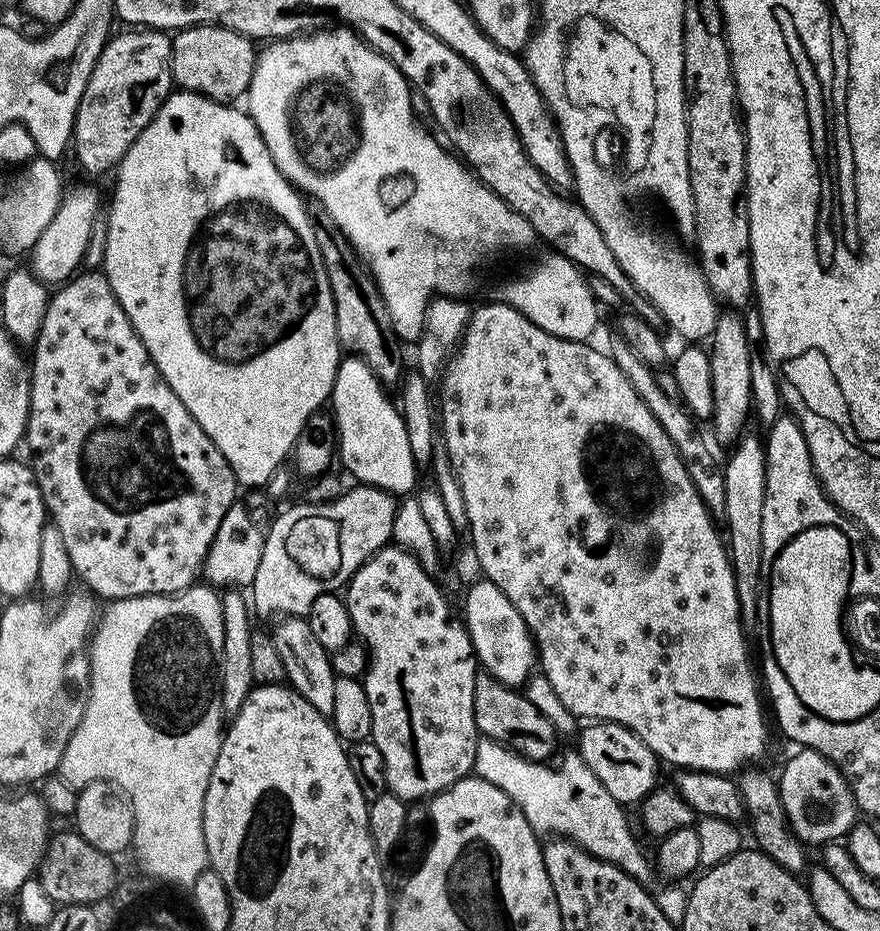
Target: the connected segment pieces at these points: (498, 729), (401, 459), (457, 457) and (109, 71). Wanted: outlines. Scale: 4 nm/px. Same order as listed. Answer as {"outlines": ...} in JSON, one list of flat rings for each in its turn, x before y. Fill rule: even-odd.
{"outlines":[[[481,671,474,686,474,722,477,729,482,730,487,739,496,741,511,752,517,752,522,758,551,761,556,752,556,728,551,718,534,701,520,694,497,682,489,672]],[[349,355,341,359,330,397,334,448,338,453,338,464,353,476,356,484,369,484,397,498,404,498,417,491,418,467,410,450,400,409,384,392,387,392,385,385,359,356]],[[484,302,484,303,481,303,481,304,484,304,484,305,482,305,482,306,481,306,481,308,480,308,480,309,478,309,478,310,477,310,477,308,476,308,476,309,475,309,475,311,473,311,473,312,472,312,472,313,471,313,471,316,470,316,470,317,469,317,469,319,468,319,468,324,467,324,467,325,466,325,466,326,465,326,465,328,464,328,464,332,463,332,463,336,462,336,462,337,461,337,461,338,460,338,460,340,459,340,459,343,458,343,458,347,457,347,457,348,456,348,456,350,455,350,455,353,454,353,454,355,453,355,453,356,452,356,452,357,451,357,451,359,450,359,450,360,449,360,449,361,448,361,448,363,447,363,447,365,446,365,446,367,445,367,445,368,444,368,444,370,443,370,443,373,442,373,442,375,441,375,441,376,440,376,440,377,439,377,439,380,438,380,438,384,440,384,440,402,439,402,439,398,438,398,438,428,439,428,439,431,440,431,440,432,441,432,441,433,442,433,442,431,444,431,444,448,445,448,445,450,446,450,446,451,448,451,448,460,449,460,449,462,450,462,450,463,452,463,452,468,453,468,453,470,454,470,454,471,456,471,456,484,457,484,457,486,458,486,458,487,460,487,460,496,461,496,461,498,462,498,462,499,464,499,464,516,465,516,465,518,466,518,466,519,468,519,468,528,469,528,469,530,470,530,470,531,472,531,472,541,470,541,470,547,471,547,471,548,472,548,472,549,473,549,473,550,474,550,474,551,476,551,476,552,477,552,477,556,478,556,478,562,479,562,479,563,480,563,480,569,479,569,479,571,480,571,480,572,481,572,481,573,483,573,483,575,484,575,484,576,485,576,485,577,487,577,487,579,490,579,490,580,492,580,492,581,493,581,493,582,494,582,494,586,498,586,498,590,502,590,502,594,506,594,506,598,510,598,510,602,514,602,514,606,515,606,515,607,516,607,516,609,517,609,517,610,518,610,518,614,522,614,522,618,523,618,523,619,524,619,524,620,525,620,525,621,526,621,526,622,527,622,527,623,528,623,528,631,529,631,529,632,531,632,531,634,532,634,532,639,533,639,533,640,535,640,535,642,536,642,536,650,537,650,537,653,538,653,538,664,539,664,539,667,540,667,540,668,541,668,541,669,542,669,542,668,543,668,543,667,544,667,544,676,545,676,545,678,546,678,546,679,548,679,548,684,549,684,549,686,550,686,550,687,552,687,552,692,553,692,553,694,554,694,554,695,556,695,556,700,557,700,557,702,558,702,558,703,560,703,560,704,561,704,561,706,562,706,562,707,564,707,564,708,565,708,565,710,566,710,566,711,568,711,568,712,573,712,573,714,574,714,574,715,576,715,576,716,585,716,585,718,586,718,586,719,584,719,584,720,585,720,585,721,588,721,588,722,595,722,595,721,608,721,608,722,610,722,610,723,618,723,618,724,622,724,622,725,624,725,624,726,625,726,625,727,627,727,627,728,629,728,629,730,630,730,630,731,632,731,632,732,633,732,633,733,634,733,634,734,635,734,635,735,636,735,636,736,637,736,637,738,639,738,639,739,640,739,640,740,641,740,641,741,642,741,642,742,643,742,643,743,644,743,644,744,645,744,645,746,647,746,647,747,648,747,648,748,649,748,649,749,650,749,650,750,651,750,651,751,652,751,652,752,653,752,653,754,654,754,654,755,655,755,655,756,656,756,656,757,657,757,657,758,659,758,659,759,660,759,660,760,661,760,661,761,663,761,663,763,664,763,664,764,665,764,665,762,666,762,666,763,668,763,668,764,677,764,677,765,676,765,676,766,675,766,675,767,676,767,676,768,677,768,677,769,680,769,680,770,687,770,687,769,689,769,689,768,693,768,693,769,694,769,694,770,698,770,698,771,699,771,699,772,722,772,722,773,725,773,725,774,736,774,736,773,739,773,739,772,740,772,740,771,741,771,741,770,744,770,744,769,747,769,747,768,748,768,748,767,749,767,749,765,751,765,751,764,748,764,748,763,750,763,750,762,751,762,751,760,756,760,756,759,758,759,758,758,759,758,759,756,760,756,760,755,762,755,762,754,763,754,763,752,764,752,764,747,766,747,766,746,767,746,767,744,768,744,768,724,767,724,767,722,766,722,766,721,764,721,764,708,765,708,765,712,766,712,766,704,765,704,765,701,764,701,764,704,763,704,763,702,762,702,762,701,760,701,760,688,761,688,761,685,760,685,760,684,759,684,759,683,758,683,758,676,757,676,757,673,756,673,756,676,755,676,755,674,754,674,754,673,752,673,752,660,751,660,751,658,750,658,750,657,748,657,748,644,747,644,747,642,746,642,746,641,744,641,744,631,746,631,746,625,745,625,745,623,744,623,744,621,743,621,743,620,741,620,741,618,740,618,740,603,739,603,739,602,738,602,738,590,737,590,737,589,736,589,736,579,735,579,735,578,734,578,734,574,733,574,733,573,732,573,732,561,731,561,731,559,730,559,730,557,729,557,729,555,728,555,728,550,727,550,727,547,726,547,726,540,725,540,725,537,724,537,724,536,723,536,723,535,722,535,722,532,721,532,721,529,720,529,720,532,719,532,719,530,718,530,718,529,716,529,716,528,719,528,719,527,718,527,718,524,717,524,717,521,715,521,715,520,713,520,713,518,712,518,712,515,710,515,710,514,709,514,709,513,708,513,708,511,707,511,707,510,706,510,706,506,705,506,705,505,704,505,704,503,703,503,703,502,702,502,702,498,698,498,698,490,694,490,694,482,690,482,690,474,686,474,686,466,685,466,685,465,684,465,684,463,683,463,683,462,682,462,682,458,678,458,678,450,674,450,674,442,670,442,670,438,666,438,666,430,662,430,662,426,658,426,658,418,654,418,654,414,650,414,650,410,646,410,646,402,642,402,642,398,638,398,638,394,634,394,634,386,630,386,630,382,626,382,626,374,622,374,622,370,618,370,618,366,617,366,617,365,616,365,616,364,615,364,615,363,614,363,614,361,613,361,613,360,612,360,612,358,611,358,611,356,609,356,609,355,608,355,608,353,607,353,607,351,604,351,604,350,601,350,601,349,600,349,600,352,599,352,599,350,598,350,598,349,596,349,596,348,591,348,591,346,590,346,590,345,591,345,591,343,588,343,588,342,585,342,585,341,583,341,583,340,560,340,560,339,558,339,558,337,556,337,556,336,552,336,552,335,551,335,551,334,549,334,549,333,548,333,548,332,547,332,547,331,546,331,546,330,542,330,542,329,541,329,541,328,539,328,539,327,538,327,538,326,534,326,534,322,530,322,530,318,526,318,526,317,525,317,525,316,524,316,524,315,523,315,523,314,521,314,521,312,519,312,519,311,518,311,518,310,514,310,514,309,513,309,513,308,511,308,511,306,509,306,509,304,501,304,501,303,499,303,499,302]],[[132,26,111,37,86,82,86,90,72,124,76,160,92,176,111,173,134,146,138,134,174,91,172,79,172,36,159,28]]]}

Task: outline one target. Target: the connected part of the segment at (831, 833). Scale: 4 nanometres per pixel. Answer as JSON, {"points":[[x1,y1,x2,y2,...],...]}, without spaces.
{"points":[[801,747,778,774,777,784,788,824,801,843,829,844,843,839,858,820,856,800,840,769,813,748]]}

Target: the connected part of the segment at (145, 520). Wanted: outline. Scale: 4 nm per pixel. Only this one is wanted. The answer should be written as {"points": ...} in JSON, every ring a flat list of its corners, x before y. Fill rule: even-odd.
{"points":[[84,270,75,278,59,285,51,293,48,309,46,310,46,318,42,318,42,330,38,334,34,347,31,349,32,360,30,356,30,406,28,407,28,431,26,433,26,448,32,451,31,467,36,474,36,483,40,485,40,493,44,499,44,507,47,515,50,517,51,523,58,526,58,530,62,534,62,543,66,546,66,554,70,554,70,562,72,570,77,581,81,580,83,587,87,589,93,597,101,598,105,596,105,601,125,600,126,598,134,598,135,596,170,596,178,592,183,592,186,588,191,588,197,583,198,577,201,575,204,567,204,559,210,550,210,546,214,542,214,534,218,530,218,526,222,522,222,518,226,514,226,510,230,510,230,506,237,499,236,491,238,485,236,483,236,475,232,473,232,467,226,462,226,458,218,450,218,446,214,446,214,442,210,442,210,438,202,430,202,426,198,426,198,422,186,410,186,406,182,406,182,402,178,398,178,394,174,394,174,390,170,390,170,386,162,378,162,374,158,370,158,366,150,358,150,354,146,350,146,346,142,342,142,338,134,330,134,326,130,322,130,318,126,314,126,310,122,310,122,306,118,302,118,298,114,294,114,290,110,286,108,279,104,277,103,271,100,270]]}

